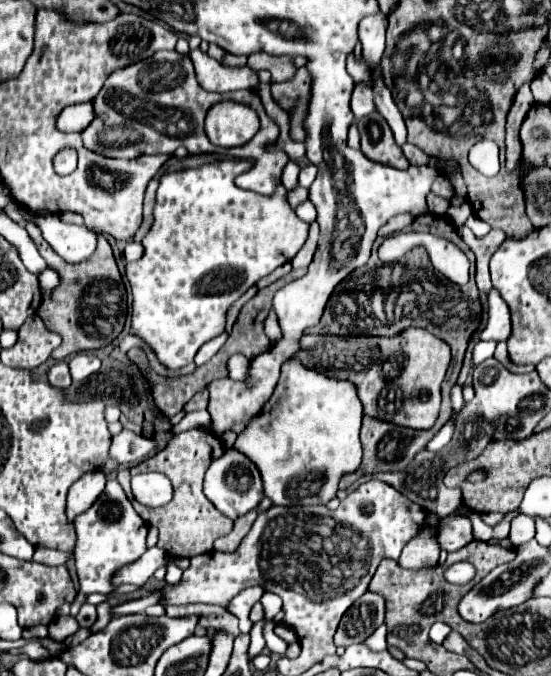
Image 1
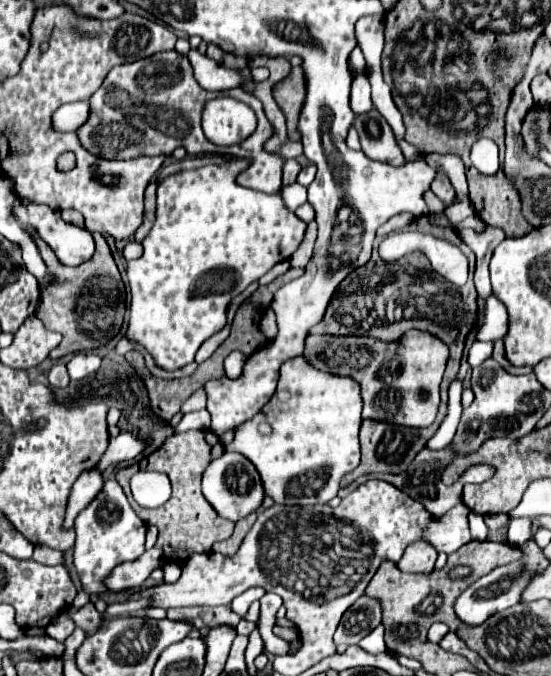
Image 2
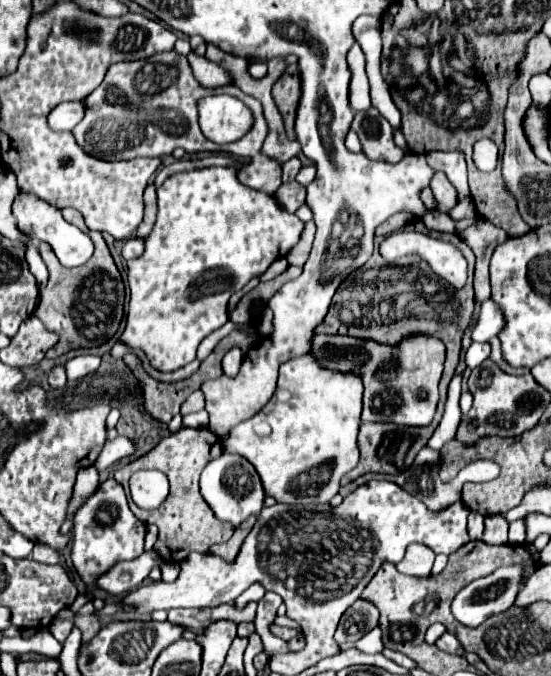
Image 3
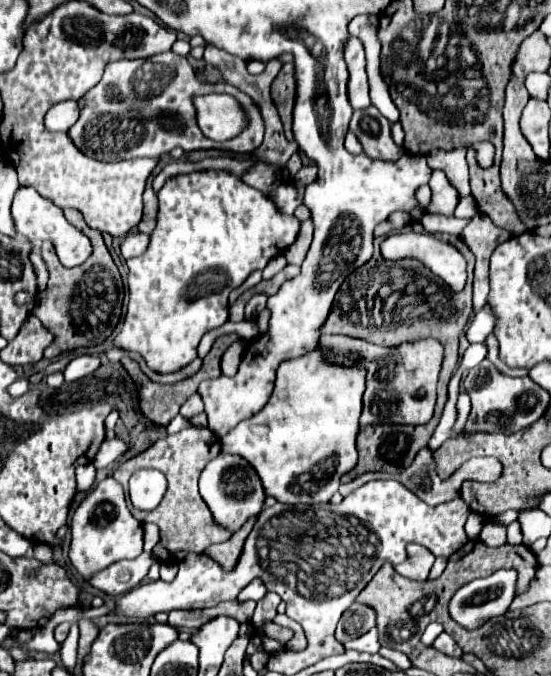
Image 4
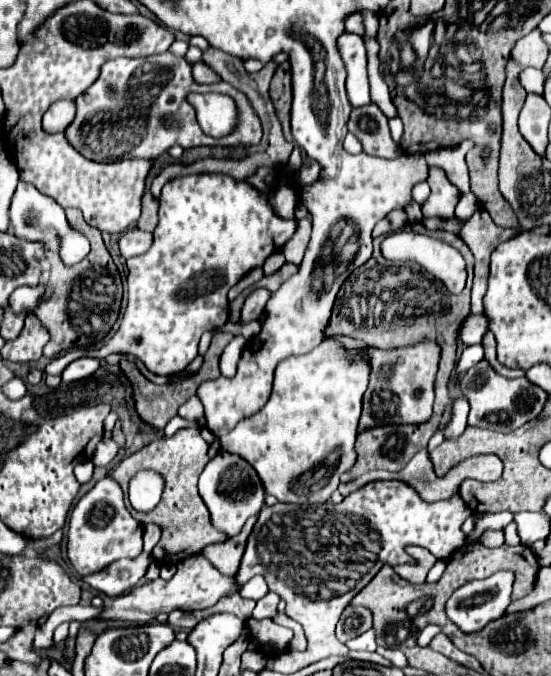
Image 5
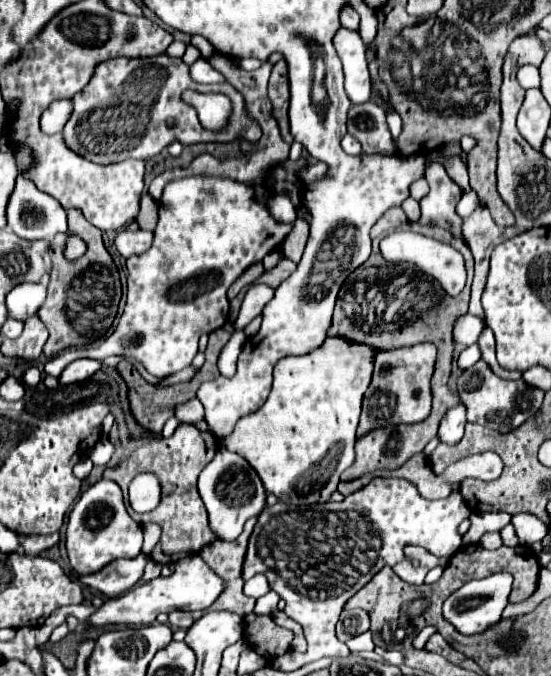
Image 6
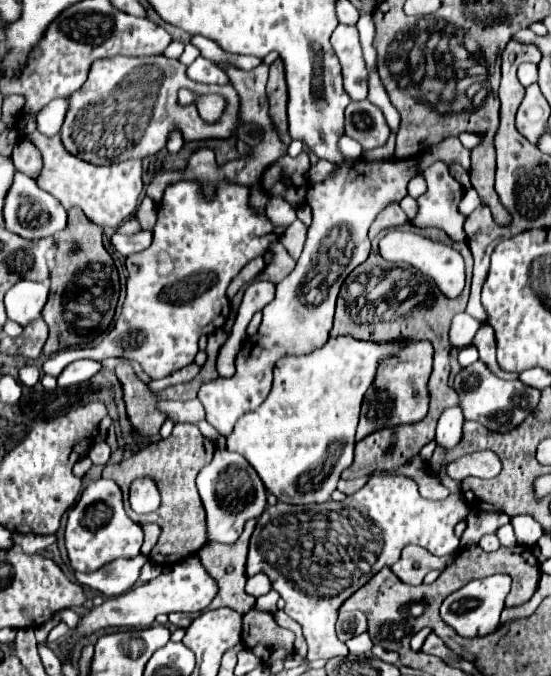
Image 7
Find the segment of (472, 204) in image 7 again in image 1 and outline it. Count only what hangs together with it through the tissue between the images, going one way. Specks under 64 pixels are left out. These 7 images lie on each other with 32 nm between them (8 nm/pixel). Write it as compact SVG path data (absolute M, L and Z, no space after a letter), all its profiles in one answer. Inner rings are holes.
M464 200L460 206L450 206L450 208L448 208L448 212L446 212L446 218L448 218L448 222L450 222L450 224L454 224L456 228L460 228L460 226L464 226L466 218L468 218L468 216L472 216L472 214L474 214L474 212L472 212L470 202L468 202L468 200Z

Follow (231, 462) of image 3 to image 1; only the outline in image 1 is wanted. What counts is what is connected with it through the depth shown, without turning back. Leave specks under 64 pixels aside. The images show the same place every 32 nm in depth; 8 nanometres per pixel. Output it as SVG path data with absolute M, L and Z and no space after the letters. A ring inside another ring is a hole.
M226 450L218 460L210 464L204 476L204 494L230 520L236 520L238 516L248 514L250 510L258 508L260 500L264 498L262 480L258 476L256 466L244 454L236 450Z

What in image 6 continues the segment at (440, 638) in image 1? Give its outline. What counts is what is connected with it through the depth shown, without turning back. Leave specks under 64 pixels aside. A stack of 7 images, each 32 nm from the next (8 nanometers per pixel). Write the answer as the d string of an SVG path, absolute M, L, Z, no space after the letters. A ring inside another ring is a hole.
M426 626L423 628L417 636L413 639L413 646L417 649L424 648L428 639L437 632L437 629L433 626Z

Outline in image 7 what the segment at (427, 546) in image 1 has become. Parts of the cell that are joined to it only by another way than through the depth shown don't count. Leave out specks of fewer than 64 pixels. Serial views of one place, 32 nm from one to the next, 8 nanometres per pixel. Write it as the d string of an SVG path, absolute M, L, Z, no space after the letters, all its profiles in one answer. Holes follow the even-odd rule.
M406 546L402 550L402 556L396 564L392 564L392 572L404 582L413 586L422 584L422 578L430 570L446 570L454 562L454 552L444 558L434 558L428 550L418 546Z

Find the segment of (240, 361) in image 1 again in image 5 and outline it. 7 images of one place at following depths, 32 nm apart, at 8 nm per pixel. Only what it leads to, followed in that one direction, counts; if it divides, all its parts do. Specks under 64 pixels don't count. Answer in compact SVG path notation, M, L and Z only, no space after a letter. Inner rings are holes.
M234 336L234 340L224 348L222 356L220 356L220 372L222 376L234 376L236 374L236 364L238 364L238 358L242 354L242 348L246 344L246 338L244 336Z

